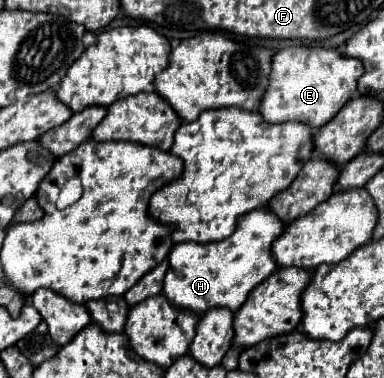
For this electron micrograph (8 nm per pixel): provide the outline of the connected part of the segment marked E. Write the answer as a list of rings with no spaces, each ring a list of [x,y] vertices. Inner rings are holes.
[[[312,43],[286,47],[274,55],[270,85],[258,111],[268,123],[304,121],[318,129],[326,125],[346,105],[346,101],[356,95],[356,85],[362,73],[362,61],[354,57],[342,57],[338,49],[326,49]]]

